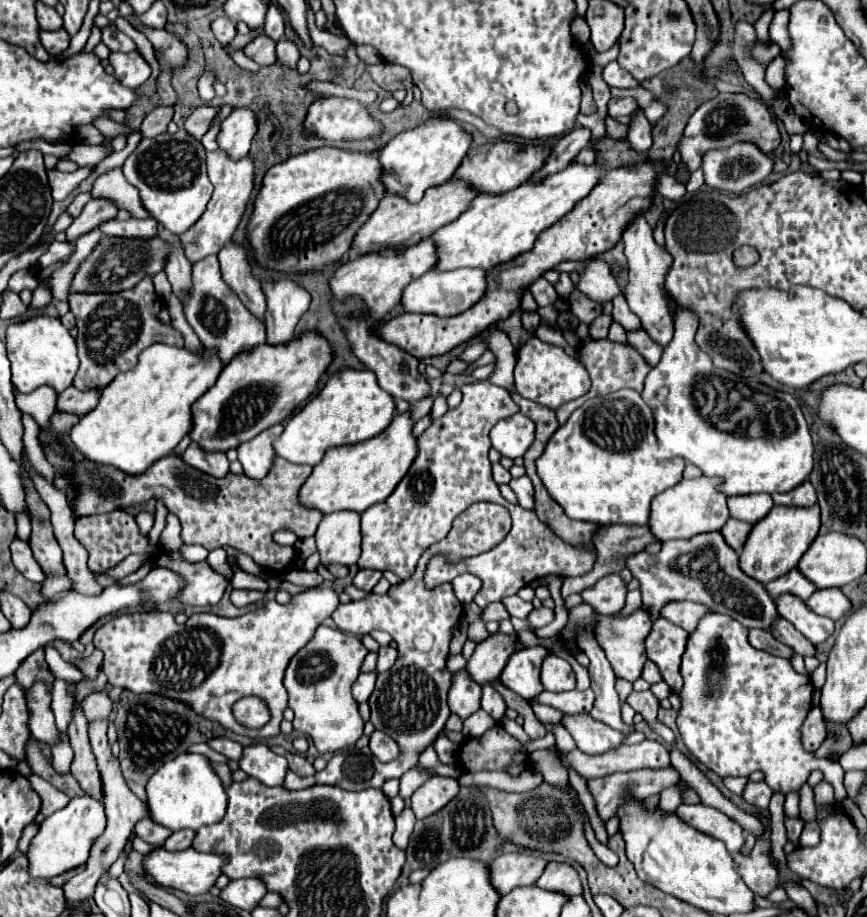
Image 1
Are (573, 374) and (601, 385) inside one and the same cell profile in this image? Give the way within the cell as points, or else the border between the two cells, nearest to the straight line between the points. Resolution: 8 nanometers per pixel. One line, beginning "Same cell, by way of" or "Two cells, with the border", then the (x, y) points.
Two cells, with the border (555, 410), (563, 404), (578, 399), (590, 390), (592, 386), (590, 374), (587, 373), (580, 360)

